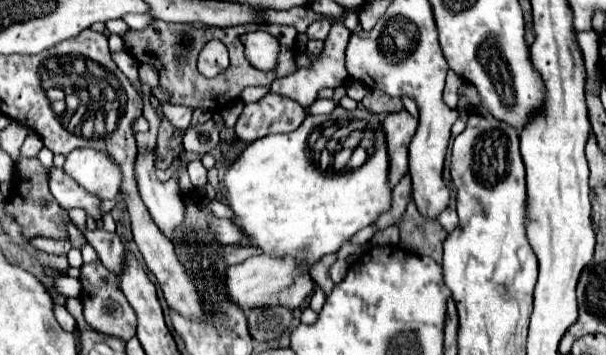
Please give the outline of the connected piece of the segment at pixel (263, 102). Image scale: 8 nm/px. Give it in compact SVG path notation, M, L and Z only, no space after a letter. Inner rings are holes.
M268 93L256 103L244 105L236 123L236 135L244 143L252 143L272 133L290 133L306 119L306 109L288 97Z

